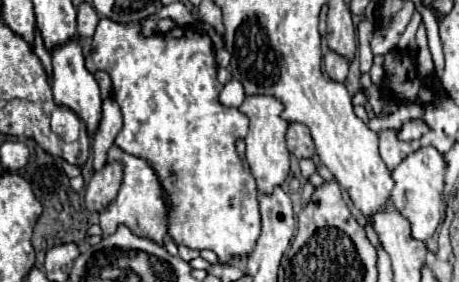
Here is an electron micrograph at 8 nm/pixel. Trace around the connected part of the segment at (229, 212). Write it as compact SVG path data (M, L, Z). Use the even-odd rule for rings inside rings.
M101 17L85 65L89 73L105 71L111 75L113 99L123 113L123 127L115 145L129 155L145 159L155 171L167 205L169 237L177 245L195 251L211 249L217 253L219 263L225 265L249 257L261 233L261 216L255 179L235 149L235 143L245 139L249 121L239 109L225 107L217 99L223 85L217 81L217 61L209 35L199 27L175 27L169 33L145 37L139 23L117 23Z

